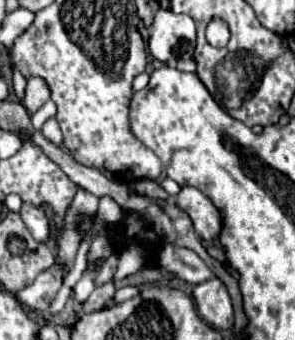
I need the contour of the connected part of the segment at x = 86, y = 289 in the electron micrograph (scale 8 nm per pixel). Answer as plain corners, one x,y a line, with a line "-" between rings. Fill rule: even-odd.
98,262
98,266
96,266
96,270
86,270
86,272
82,274
82,278
76,282
76,286
74,286
74,300
76,300
76,302
86,302
88,296
92,294
92,290
96,288
96,286
94,286
94,278
96,278
98,268
100,268
100,262

